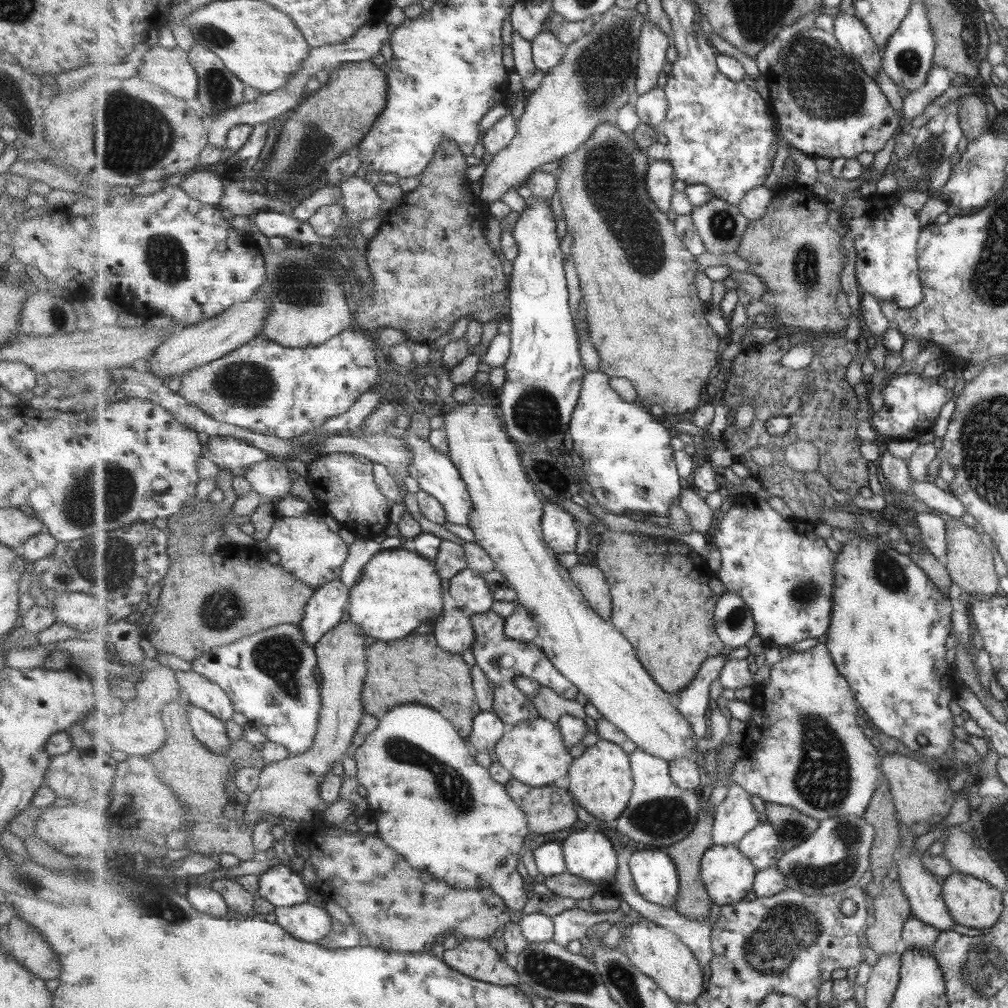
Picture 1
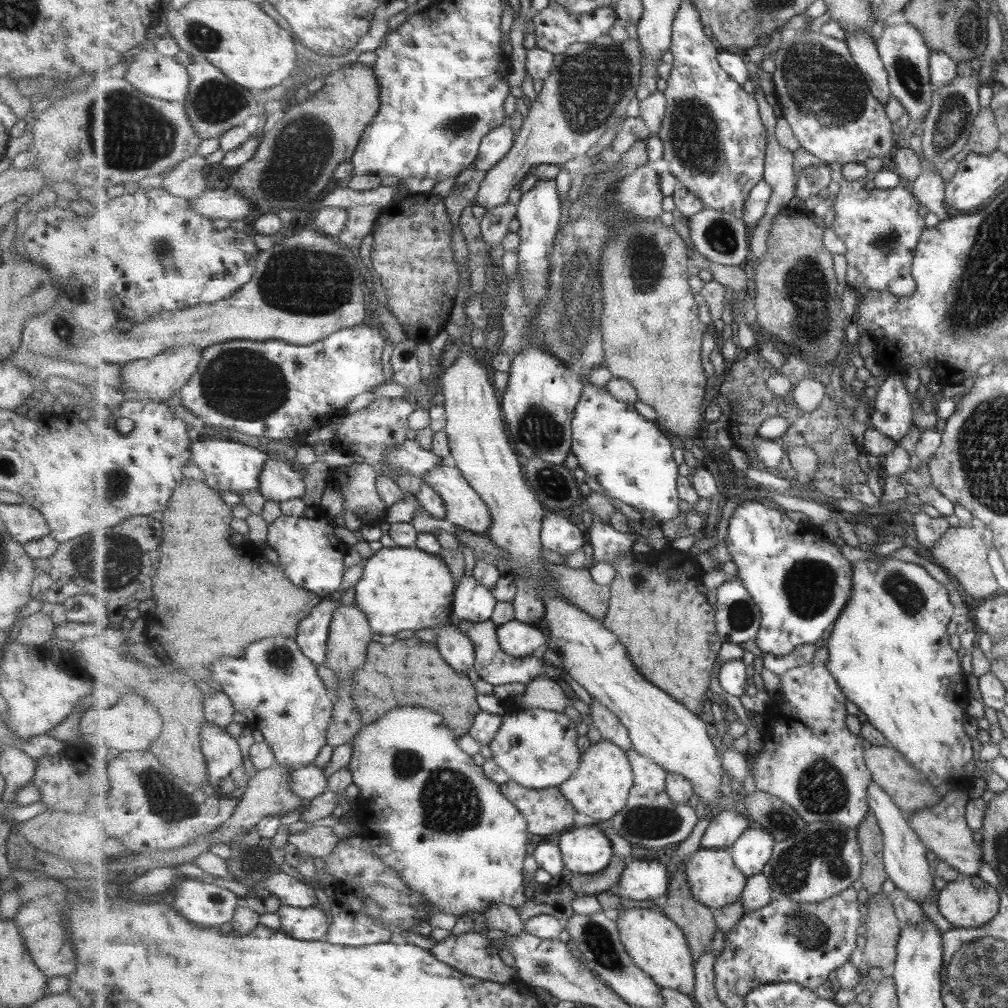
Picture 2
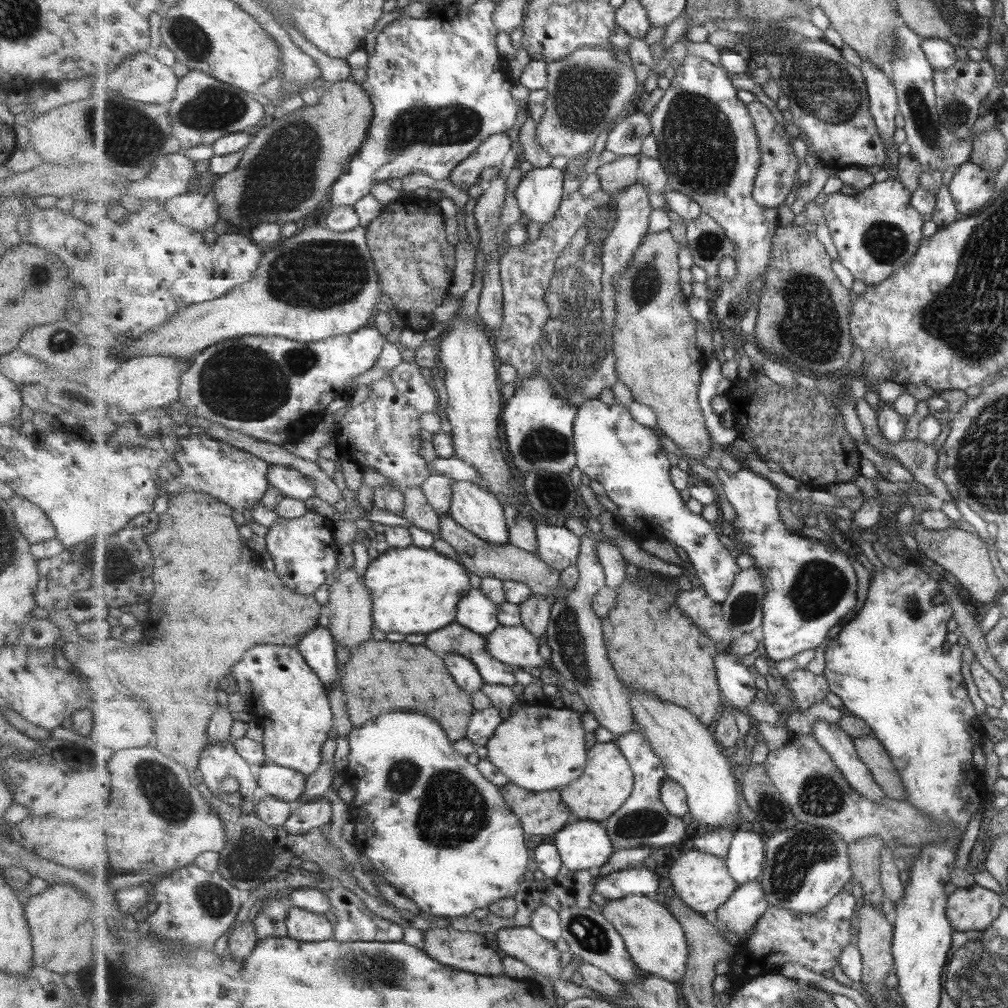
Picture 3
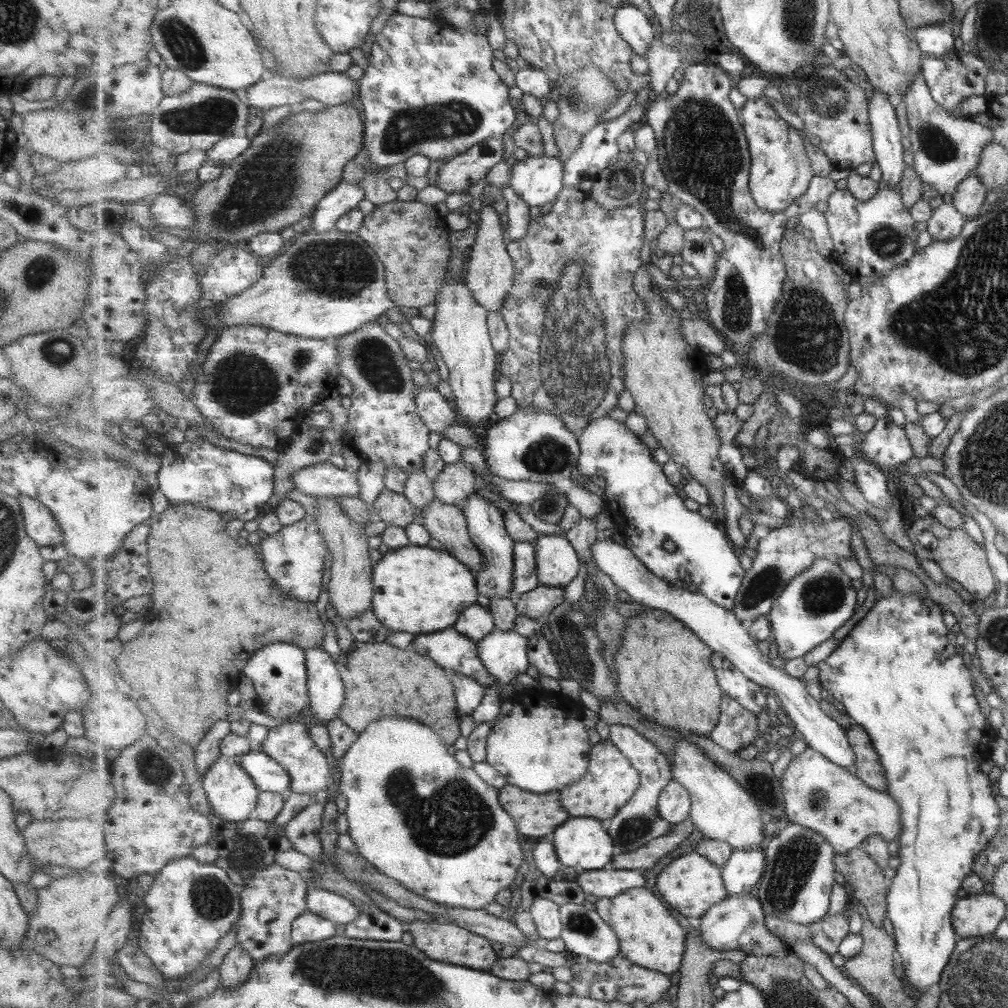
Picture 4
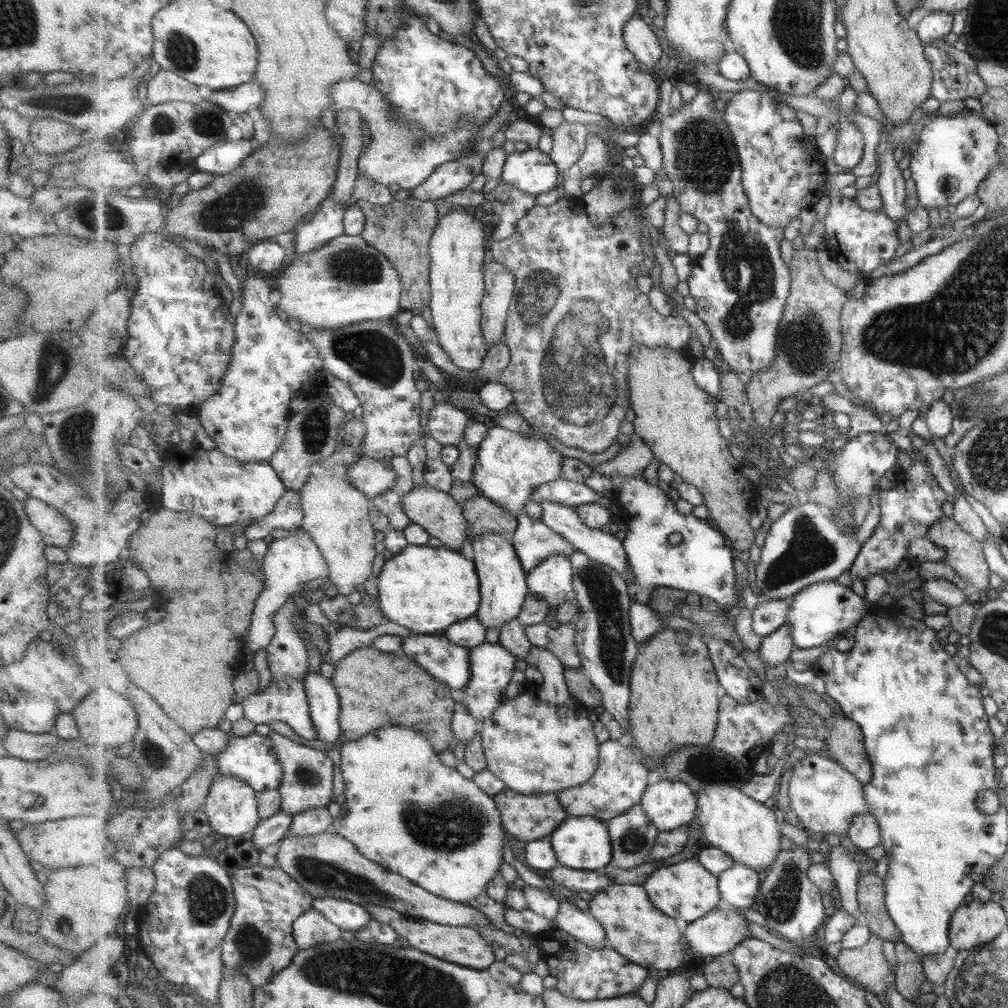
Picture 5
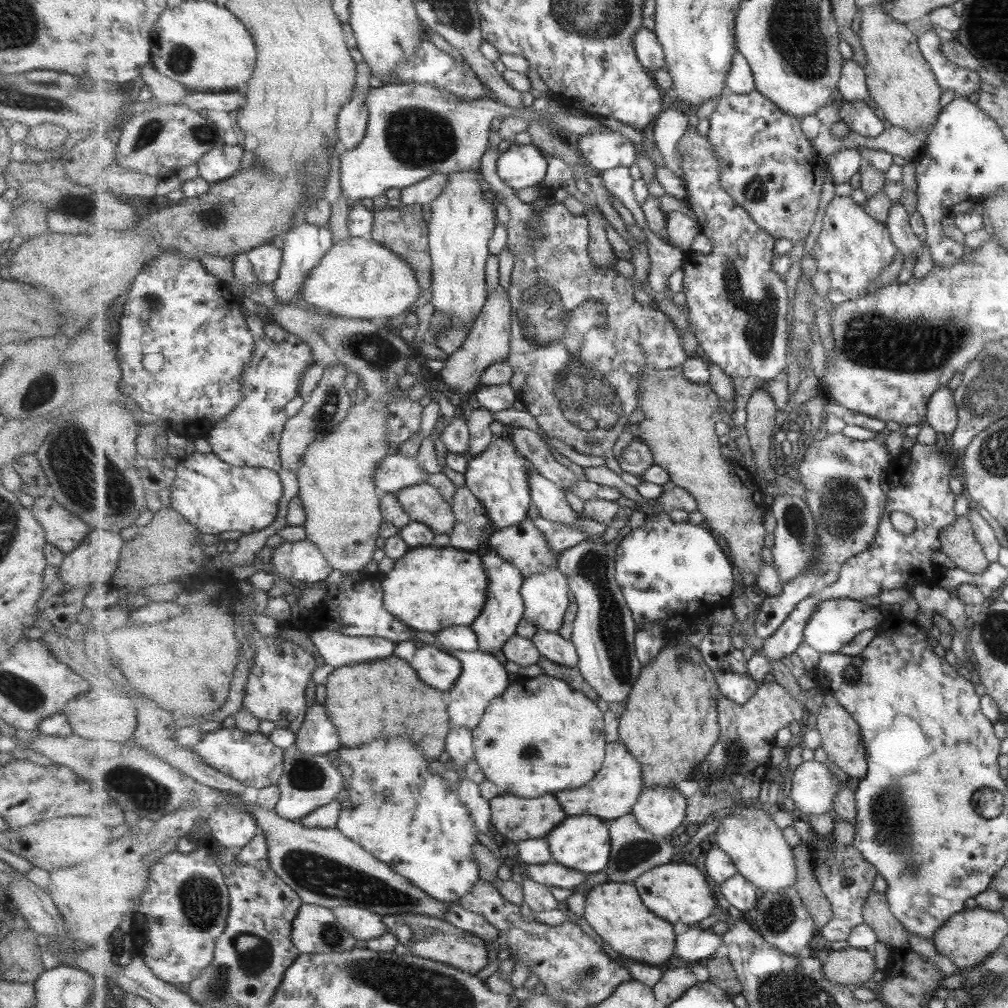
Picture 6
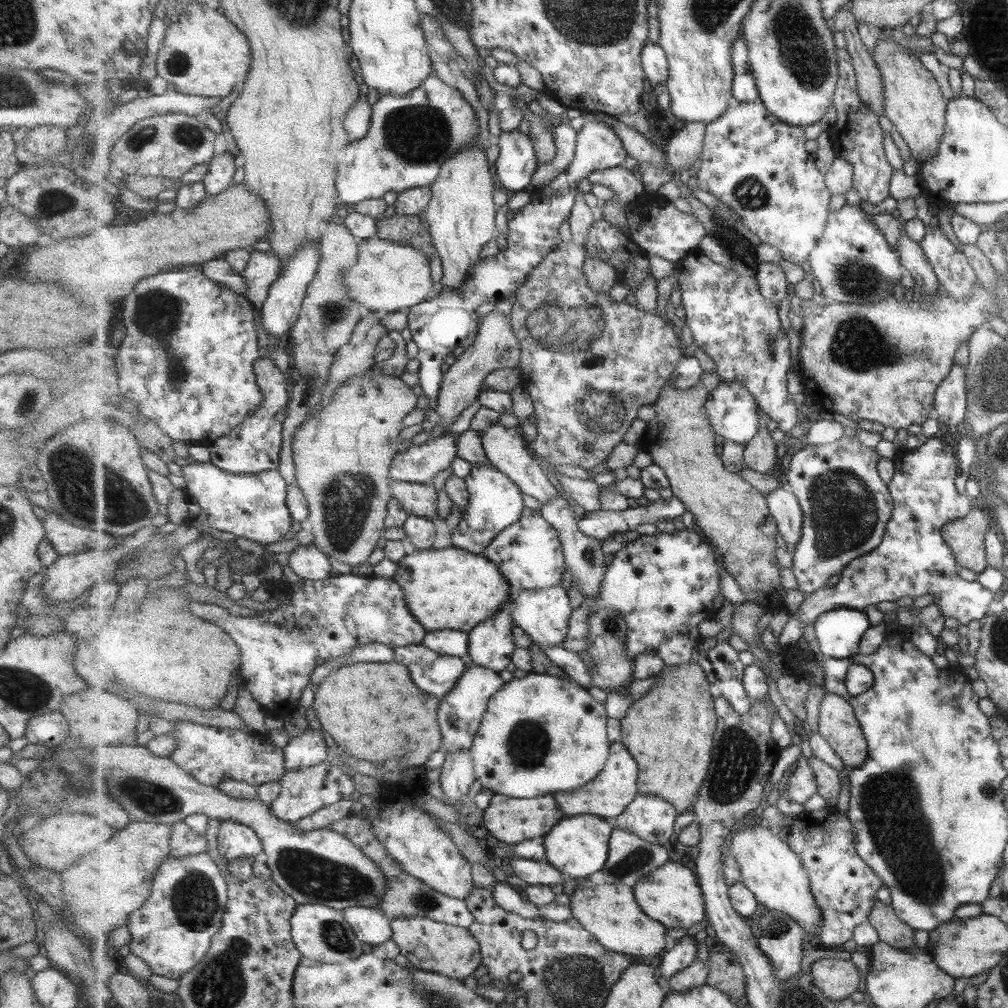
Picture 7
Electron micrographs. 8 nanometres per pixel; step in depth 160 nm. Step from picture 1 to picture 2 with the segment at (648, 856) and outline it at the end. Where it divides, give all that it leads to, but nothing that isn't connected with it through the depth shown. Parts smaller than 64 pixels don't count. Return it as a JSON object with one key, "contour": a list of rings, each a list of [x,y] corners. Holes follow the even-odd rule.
{"contour":[[[632,858],[628,865],[625,867],[621,878],[615,888],[615,891],[624,899],[630,898],[631,900],[654,900],[657,903],[662,903],[665,899],[663,894],[667,894],[670,888],[669,882],[669,872],[667,872],[667,868],[665,866],[667,862],[665,860],[661,860],[661,862],[657,862],[657,858],[655,858],[655,862],[643,862],[641,858],[637,860],[637,858]]]}

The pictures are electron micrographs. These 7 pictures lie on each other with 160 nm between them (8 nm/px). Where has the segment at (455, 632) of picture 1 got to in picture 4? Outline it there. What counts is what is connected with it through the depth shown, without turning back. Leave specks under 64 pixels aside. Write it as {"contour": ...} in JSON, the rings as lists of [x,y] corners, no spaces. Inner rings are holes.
{"contour":[[[451,672],[449,675],[454,682],[459,716],[473,716],[473,712],[485,698],[486,686],[458,672]]]}

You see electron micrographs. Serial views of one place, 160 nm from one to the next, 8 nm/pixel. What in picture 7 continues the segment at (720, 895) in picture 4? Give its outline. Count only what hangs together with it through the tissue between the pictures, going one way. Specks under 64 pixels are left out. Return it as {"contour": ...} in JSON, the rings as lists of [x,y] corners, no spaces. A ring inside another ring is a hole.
{"contour":[[[673,860],[647,874],[647,878],[635,886],[634,893],[647,916],[662,922],[668,929],[691,928],[707,917],[704,892],[694,867],[681,866]]]}

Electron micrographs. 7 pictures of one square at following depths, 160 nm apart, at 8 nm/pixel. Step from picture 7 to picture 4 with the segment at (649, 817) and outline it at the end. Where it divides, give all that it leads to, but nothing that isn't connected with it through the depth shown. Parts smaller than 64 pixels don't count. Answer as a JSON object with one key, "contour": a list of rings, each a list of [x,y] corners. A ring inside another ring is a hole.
{"contour":[[[673,779],[661,792],[658,809],[667,822],[678,825],[691,816],[692,805],[687,787]]]}

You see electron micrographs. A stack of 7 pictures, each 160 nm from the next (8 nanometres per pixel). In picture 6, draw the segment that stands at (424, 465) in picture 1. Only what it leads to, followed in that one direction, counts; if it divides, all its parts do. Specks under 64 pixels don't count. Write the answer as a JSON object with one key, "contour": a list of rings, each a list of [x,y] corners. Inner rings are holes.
{"contour":[[[485,546],[480,552],[481,558],[489,576],[489,589],[487,589],[488,601],[486,608],[475,619],[470,627],[478,634],[481,651],[494,655],[495,652],[503,652],[503,647],[518,634],[519,623],[524,619],[526,605],[522,597],[522,587],[525,583],[521,571],[510,562],[499,556],[499,553]]]}

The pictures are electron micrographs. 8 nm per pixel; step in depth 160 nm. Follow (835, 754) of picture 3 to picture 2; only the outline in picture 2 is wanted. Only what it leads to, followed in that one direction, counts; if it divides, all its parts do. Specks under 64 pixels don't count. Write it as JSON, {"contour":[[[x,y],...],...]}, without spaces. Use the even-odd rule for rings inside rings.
{"contour":[[[871,781],[868,791],[870,810],[877,817],[884,834],[884,863],[890,880],[898,887],[898,890],[902,890],[909,898],[921,904],[924,898],[937,894],[937,890],[933,887],[932,865],[925,859],[926,847],[923,846],[918,835],[911,830],[905,814],[899,810],[899,806],[893,802],[893,798],[878,782]]]}

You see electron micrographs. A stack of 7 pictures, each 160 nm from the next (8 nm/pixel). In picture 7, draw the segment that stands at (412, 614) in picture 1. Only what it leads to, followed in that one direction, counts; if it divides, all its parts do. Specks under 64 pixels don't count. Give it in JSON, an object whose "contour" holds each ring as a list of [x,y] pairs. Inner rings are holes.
{"contour":[[[457,547],[416,549],[398,563],[393,579],[403,588],[406,601],[411,602],[411,612],[429,633],[445,629],[470,633],[482,622],[495,619],[514,597],[495,562]]]}

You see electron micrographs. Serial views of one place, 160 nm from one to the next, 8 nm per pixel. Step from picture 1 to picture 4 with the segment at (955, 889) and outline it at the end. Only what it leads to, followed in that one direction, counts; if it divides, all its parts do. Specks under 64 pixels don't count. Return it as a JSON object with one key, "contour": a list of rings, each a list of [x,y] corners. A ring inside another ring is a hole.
{"contour":[[[993,894],[961,897],[950,910],[950,922],[957,938],[991,934],[1003,921],[1003,901]]]}

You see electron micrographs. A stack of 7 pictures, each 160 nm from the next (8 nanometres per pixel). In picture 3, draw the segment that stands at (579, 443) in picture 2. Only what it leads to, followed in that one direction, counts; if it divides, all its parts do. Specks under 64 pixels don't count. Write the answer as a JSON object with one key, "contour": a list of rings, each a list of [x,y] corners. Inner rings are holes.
{"contour":[[[599,399],[588,400],[578,410],[574,420],[575,450],[578,454],[578,467],[592,480],[599,482],[609,497],[618,507],[617,515],[623,520],[627,532],[635,535],[639,540],[649,536],[662,536],[672,546],[681,547],[690,558],[692,567],[701,586],[705,588],[707,595],[717,603],[727,601],[735,580],[742,573],[741,566],[737,564],[737,558],[731,554],[731,550],[721,542],[721,535],[715,532],[715,528],[702,516],[693,514],[687,508],[687,502],[683,500],[679,489],[674,485],[669,462],[668,452],[661,446],[659,436],[654,428],[643,426],[633,420],[627,406],[623,404],[605,404]]]}

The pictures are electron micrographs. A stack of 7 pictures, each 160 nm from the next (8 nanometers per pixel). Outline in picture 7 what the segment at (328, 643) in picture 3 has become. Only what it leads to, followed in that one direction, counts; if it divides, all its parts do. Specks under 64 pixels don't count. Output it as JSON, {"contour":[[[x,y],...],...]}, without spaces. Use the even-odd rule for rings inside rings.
{"contour":[[[313,729],[292,738],[284,748],[286,770],[299,770],[329,760],[330,752],[323,736]]]}

